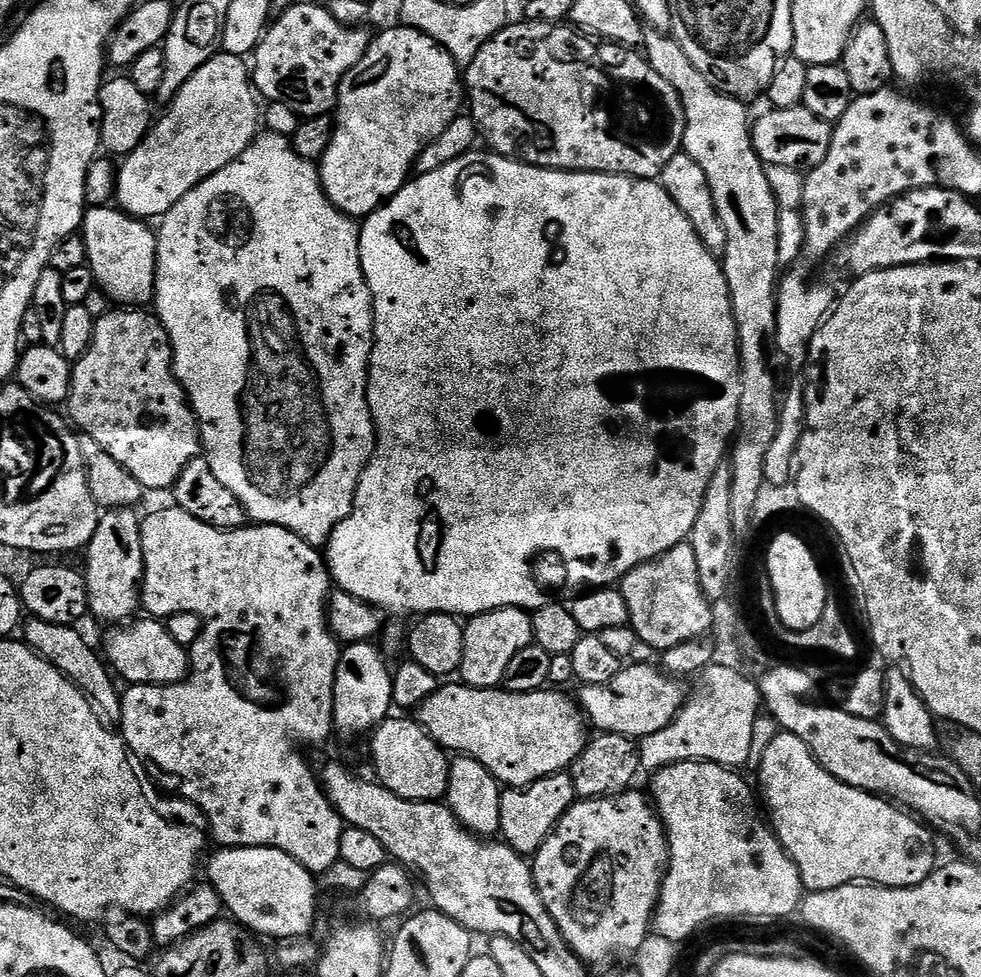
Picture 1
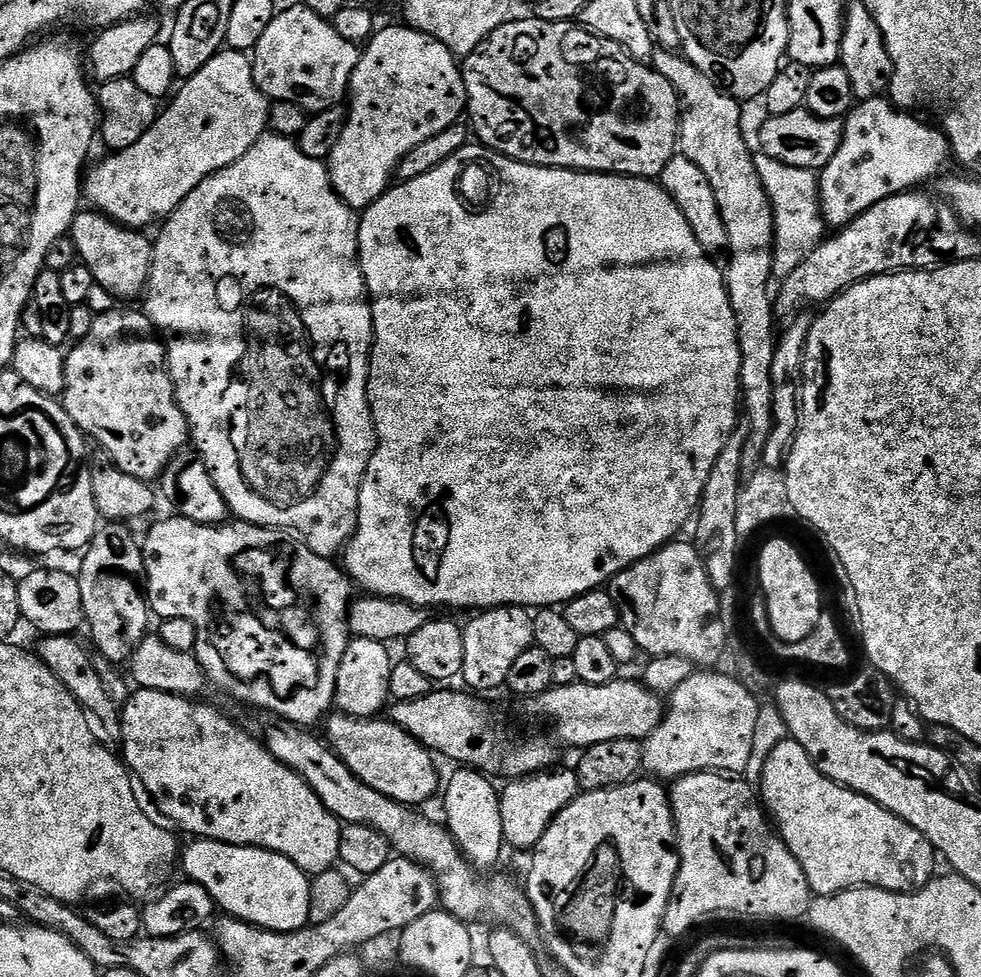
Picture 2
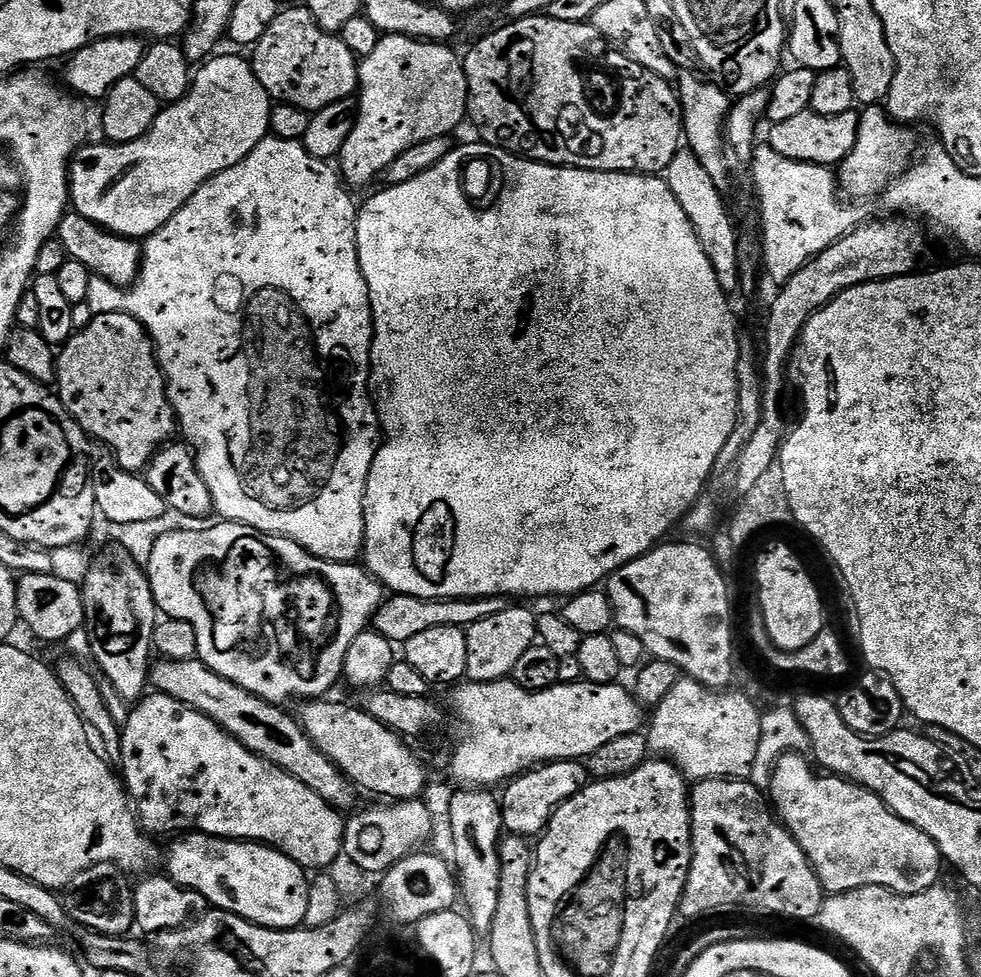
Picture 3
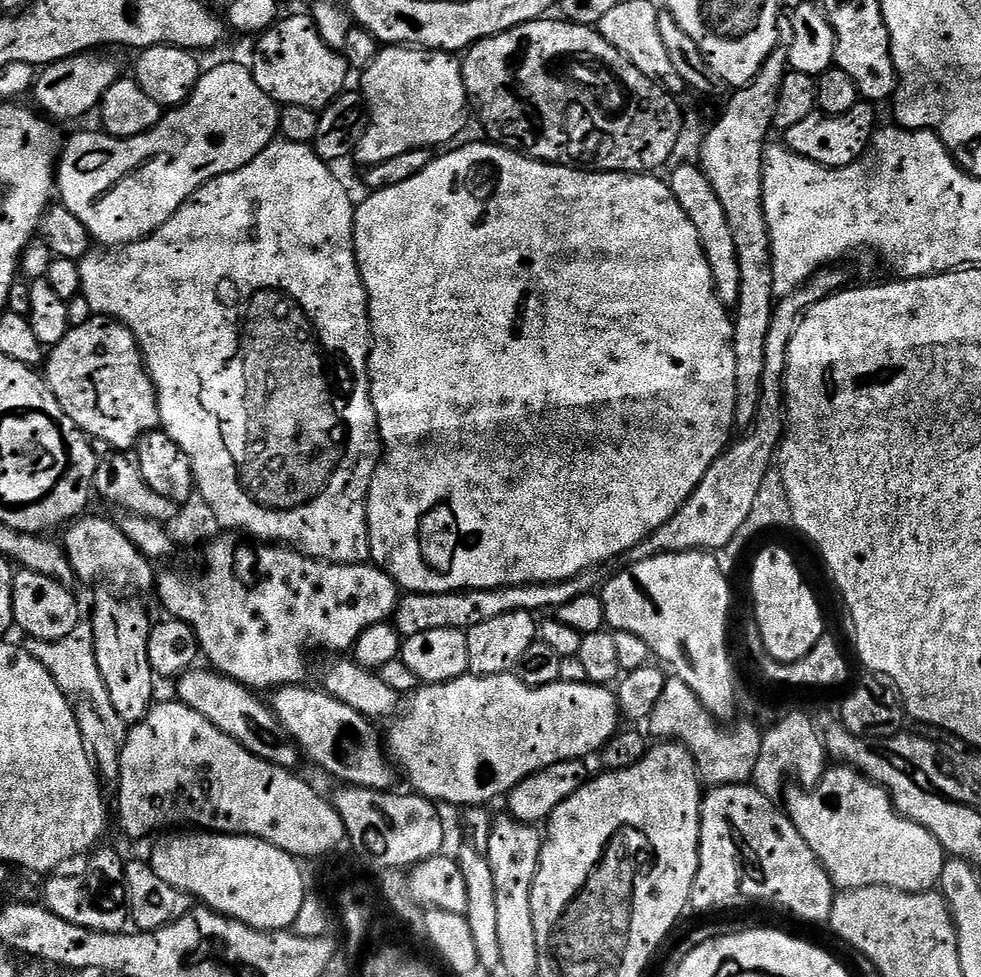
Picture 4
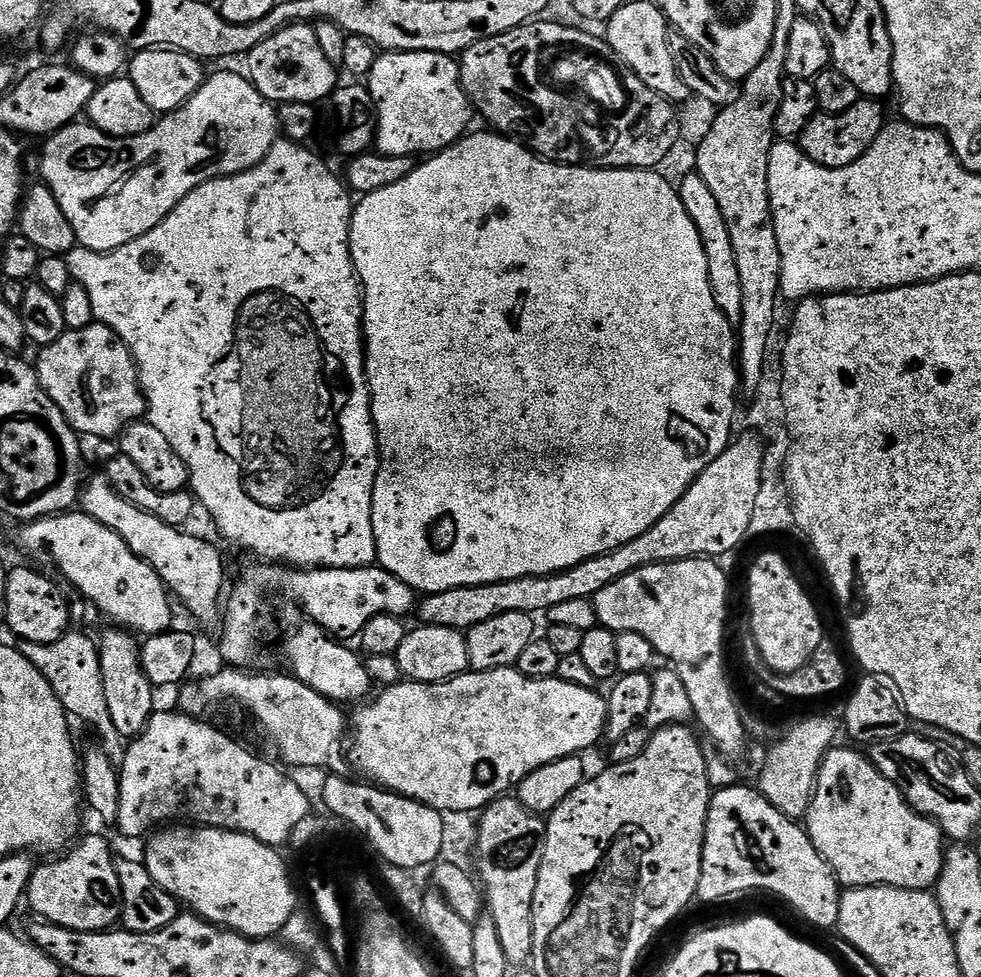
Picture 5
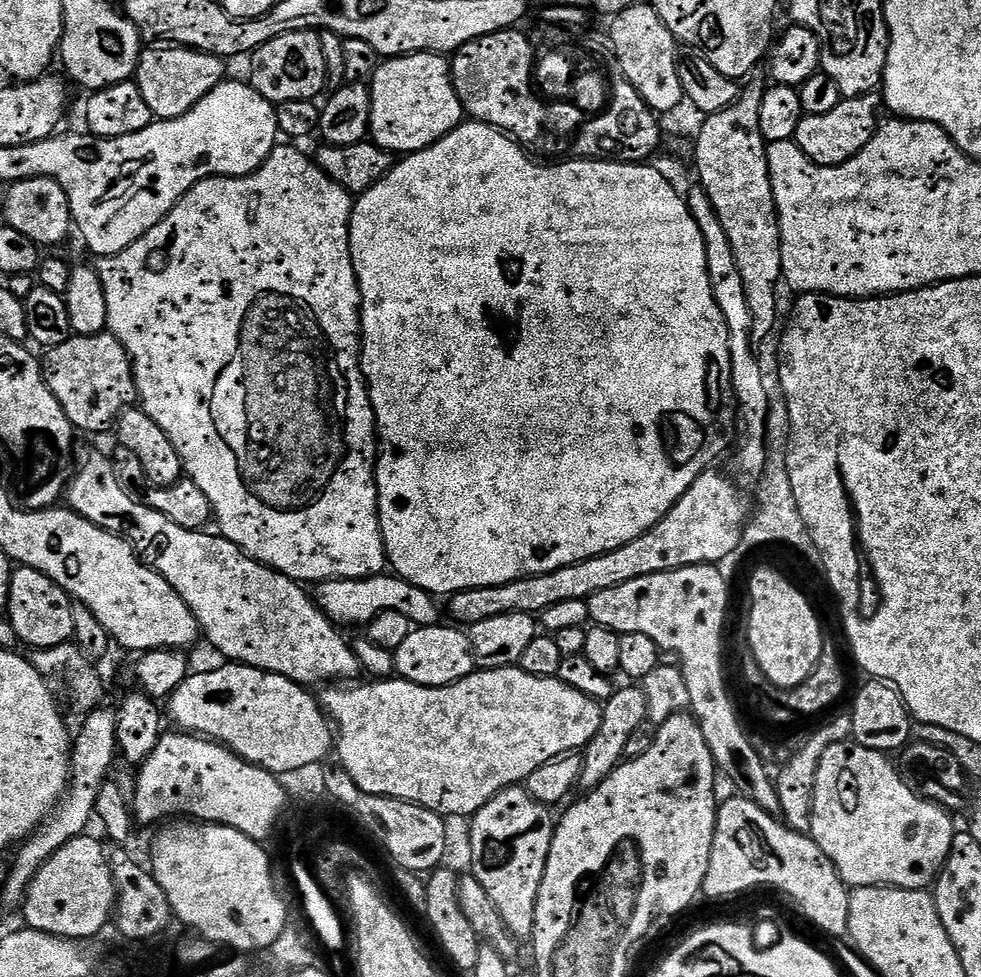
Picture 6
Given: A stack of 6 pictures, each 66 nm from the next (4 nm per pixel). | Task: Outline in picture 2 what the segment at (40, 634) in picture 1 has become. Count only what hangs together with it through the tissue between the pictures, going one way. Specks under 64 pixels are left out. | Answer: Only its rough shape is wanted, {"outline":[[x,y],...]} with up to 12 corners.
{"outline":[[44,636],[40,660],[94,721],[94,738],[119,749],[121,709],[72,636]]}

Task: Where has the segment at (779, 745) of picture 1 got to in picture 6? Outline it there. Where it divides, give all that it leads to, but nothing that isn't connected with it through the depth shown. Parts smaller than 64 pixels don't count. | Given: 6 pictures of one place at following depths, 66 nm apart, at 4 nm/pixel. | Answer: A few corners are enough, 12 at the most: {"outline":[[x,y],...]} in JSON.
{"outline":[[830,746],[810,835],[849,889],[924,890],[951,815]]}

